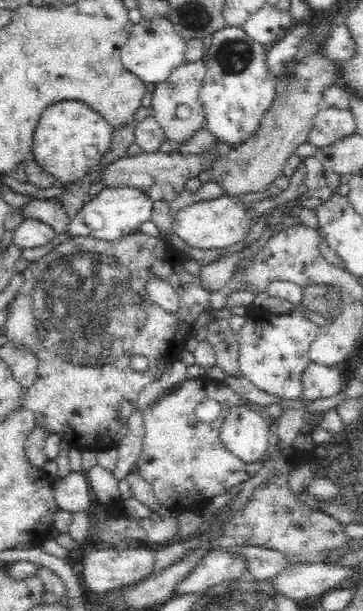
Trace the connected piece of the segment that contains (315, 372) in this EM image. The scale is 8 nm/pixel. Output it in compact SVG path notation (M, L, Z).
M311 361L300 377L302 399L310 402L340 394L340 371L341 367L320 365Z

